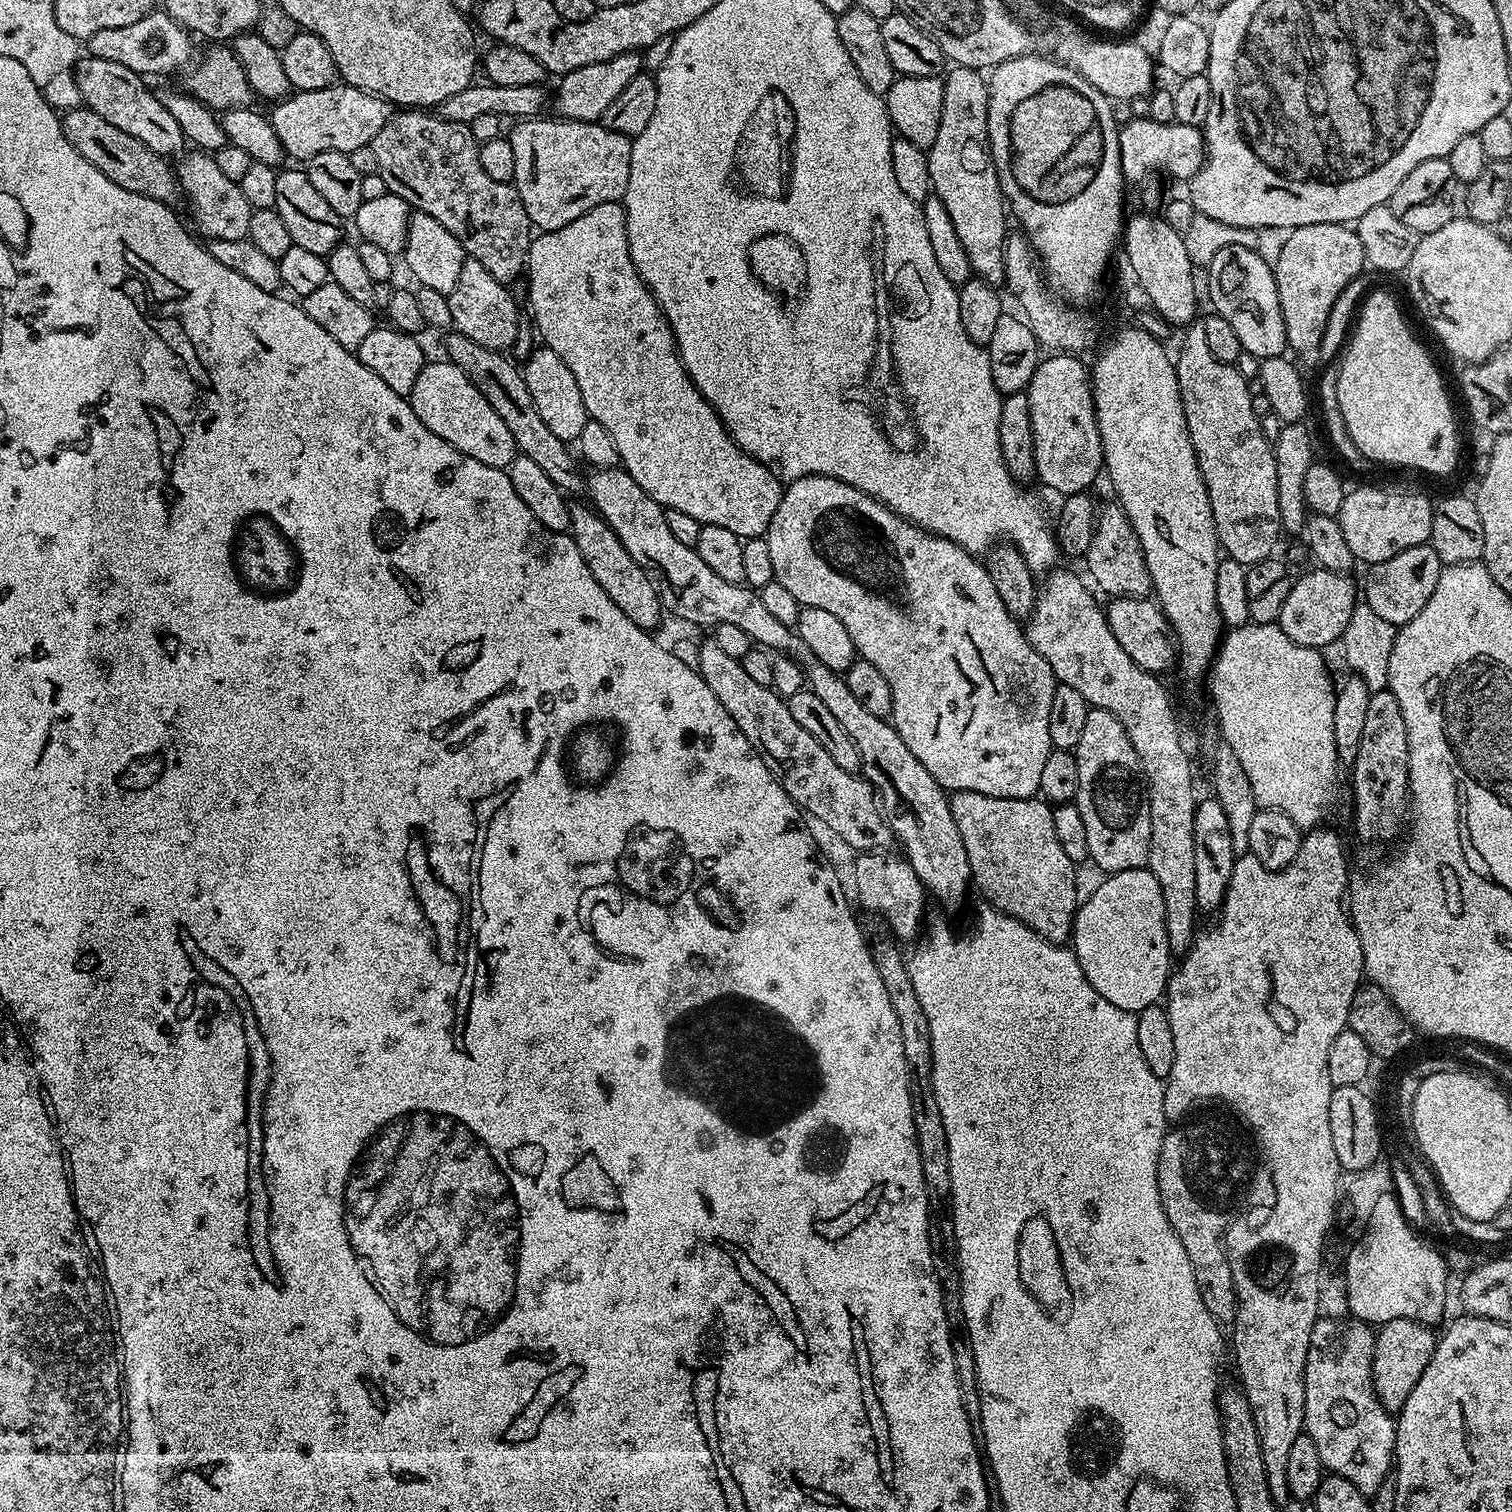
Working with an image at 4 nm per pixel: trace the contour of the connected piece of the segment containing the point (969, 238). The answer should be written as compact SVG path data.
M956 66L951 70L952 73L949 71L943 77L942 118L938 122L938 138L934 138L934 146L927 149L932 191L950 213L950 222L954 222L958 242L962 242L962 250L970 260L973 273L988 284L1000 286L1004 284L1004 243L1010 235L1010 216L1006 211L1004 191L1000 188L1000 179L992 161L992 148L988 144L988 82L974 68Z

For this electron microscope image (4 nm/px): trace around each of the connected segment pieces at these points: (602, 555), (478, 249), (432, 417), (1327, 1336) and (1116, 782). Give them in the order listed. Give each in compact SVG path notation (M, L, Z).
M572 502L569 503L568 509L572 519L571 535L586 566L590 566L590 574L598 578L598 586L602 586L602 590L606 590L606 594L614 598L618 610L622 610L622 614L626 614L630 622L645 630L655 629L655 624L660 620L660 612L662 613L660 595L655 582L648 577L642 566L638 566L638 562L634 562L634 558L630 558L618 534L614 534L614 530L600 517L600 513L587 503L584 504Z
M400 110L389 115L386 126L378 130L371 146L378 157L378 172L386 182L390 192L405 200L409 209L430 214L464 247L467 259L482 262L482 267L489 274L498 278L506 286L512 286L516 279L521 279L528 262L528 248L534 239L534 229L522 206L515 183L494 182L482 170L478 162L480 145L466 124L440 119L439 115L429 114L424 110Z
M447 359L425 363L414 381L414 390L406 399L426 430L434 430L438 438L450 442L450 446L462 450L462 454L478 458L482 466L507 470L518 454L514 437L502 423L502 418L498 418L494 406L490 406L490 402L482 398L478 386L474 386L474 382L470 382L470 378L466 378L466 374Z
M1328 1316L1317 1319L1314 1330L1310 1330L1310 1350L1306 1350L1306 1366L1304 1367L1304 1432L1318 1446L1318 1454L1322 1458L1325 1469L1333 1476L1346 1478L1356 1487L1363 1496L1375 1497L1378 1486L1393 1471L1394 1453L1396 1451L1396 1420L1380 1404L1380 1399L1376 1396L1376 1391L1372 1389L1372 1355L1376 1345L1376 1332L1364 1321L1355 1318L1339 1320L1336 1316Z
M1089 707L1086 727L1082 730L1082 738L1078 738L1074 755L1078 762L1078 790L1074 803L1086 826L1088 860L1096 863L1104 874L1145 867L1150 846L1150 802L1140 759L1134 754L1134 746L1130 746L1130 738L1126 738L1122 722L1106 710Z

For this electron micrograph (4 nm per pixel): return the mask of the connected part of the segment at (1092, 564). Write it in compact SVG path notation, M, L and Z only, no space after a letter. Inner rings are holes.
M1115 503L1112 504L1105 509L1103 507L1097 517L1096 532L1085 552L1084 562L1093 580L1102 591L1108 593L1106 595L1109 597L1147 597L1151 593L1152 579L1145 564L1141 544L1138 542L1137 535L1134 534L1133 527L1130 526L1124 509Z

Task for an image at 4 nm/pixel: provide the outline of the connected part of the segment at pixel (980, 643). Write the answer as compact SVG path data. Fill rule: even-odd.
M803 476L791 481L784 488L782 498L778 502L778 510L770 522L766 539L770 546L770 562L774 566L773 580L786 586L790 594L805 608L817 608L834 614L842 626L846 626L850 634L850 642L854 642L859 659L870 662L870 666L878 666L890 682L890 690L894 690L894 706L890 717L895 724L902 742L910 746L910 754L930 770L930 774L938 781L940 787L953 792L977 792L998 798L1011 800L1031 800L1039 793L1042 782L1042 769L1046 758L1053 752L1050 742L1050 702L1054 702L1054 690L1058 683L1056 675L1050 670L1050 662L1034 650L1028 641L1028 633L1021 621L1015 620L1006 610L1002 598L998 598L998 590L994 590L994 582L990 582L990 574L983 563L973 553L968 552L961 544L950 542L925 528L912 524L896 512L892 512L886 504L866 495L862 490L850 486L833 476Z

